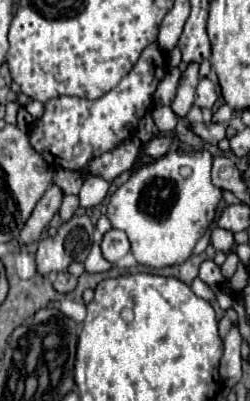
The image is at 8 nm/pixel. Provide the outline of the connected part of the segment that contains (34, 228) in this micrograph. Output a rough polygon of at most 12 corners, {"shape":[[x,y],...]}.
{"shape":[[55,184],[37,202],[21,230],[31,244],[47,230],[65,194]]}

